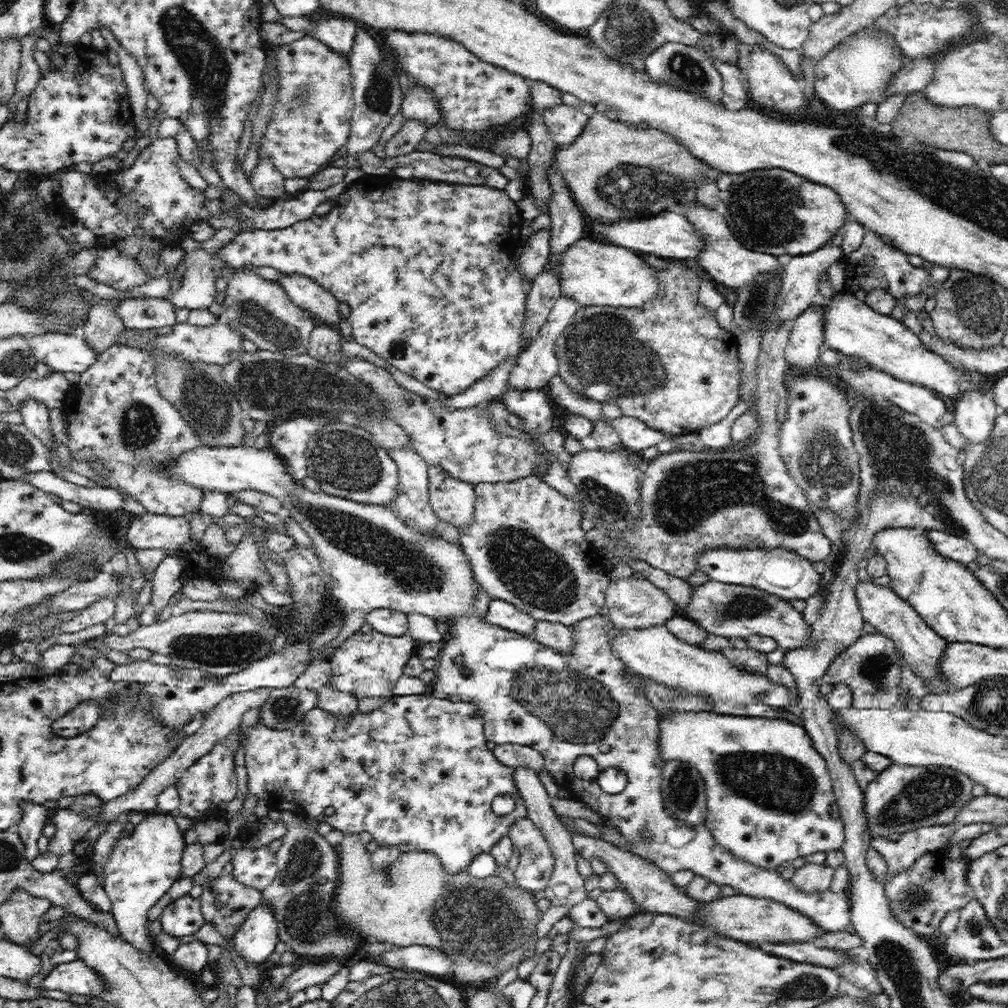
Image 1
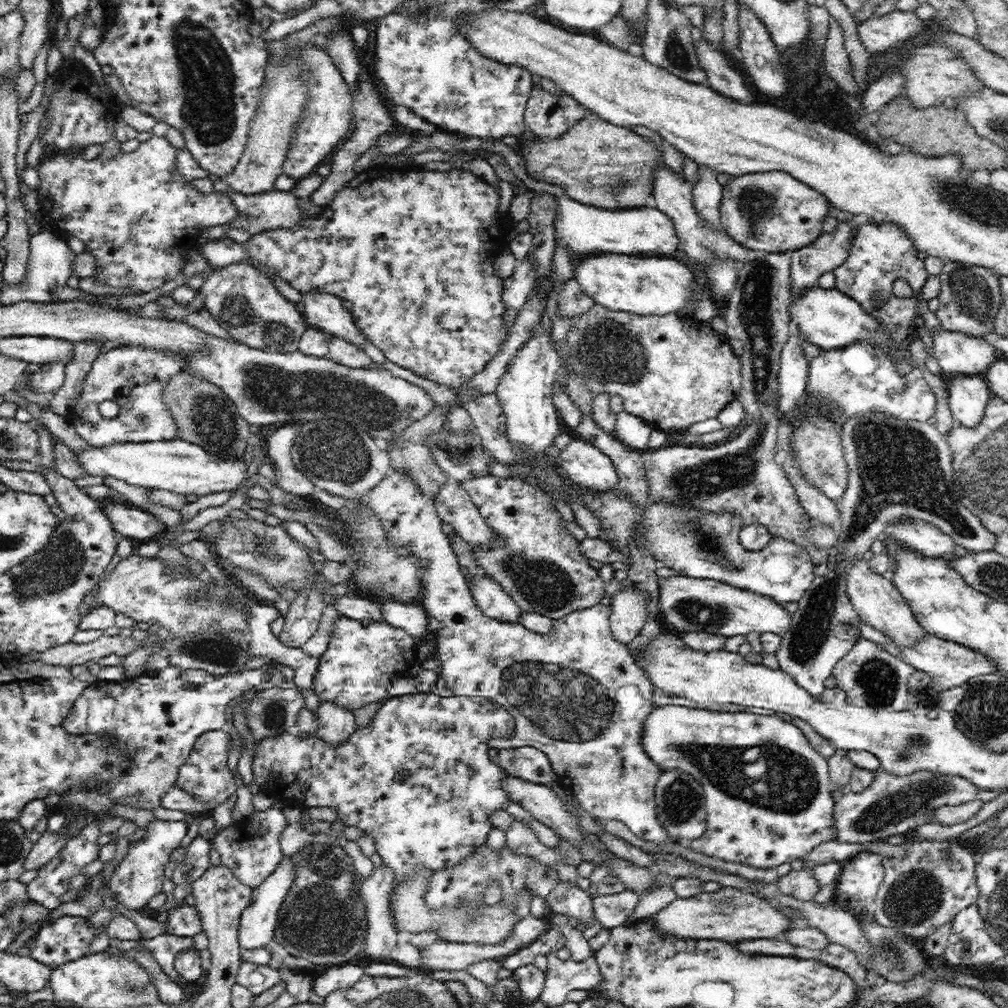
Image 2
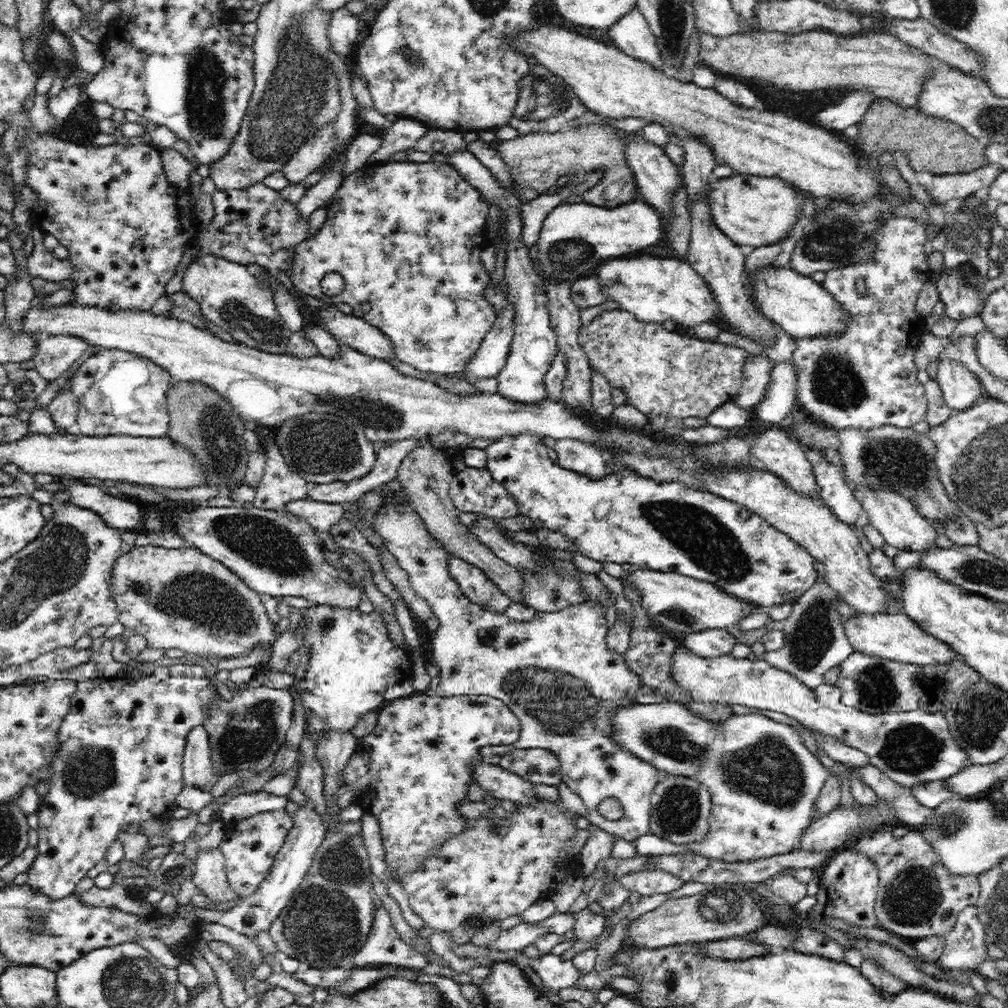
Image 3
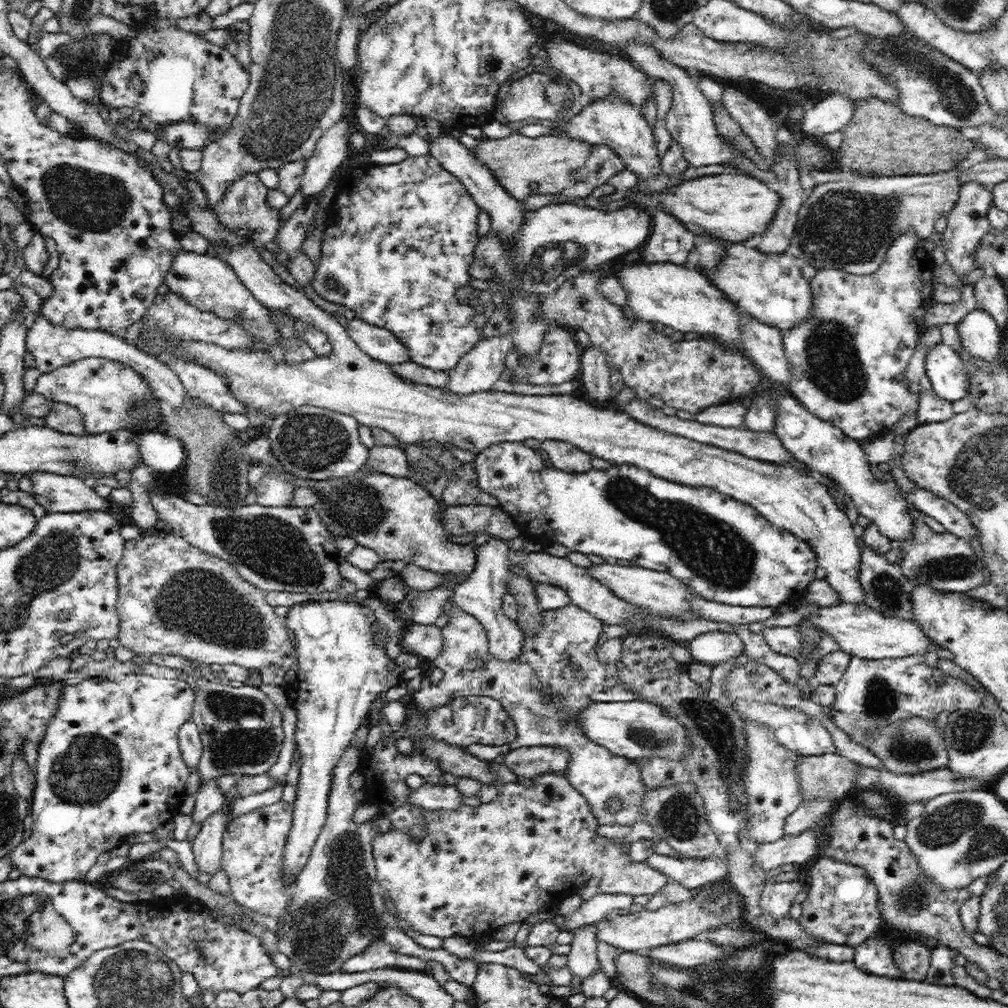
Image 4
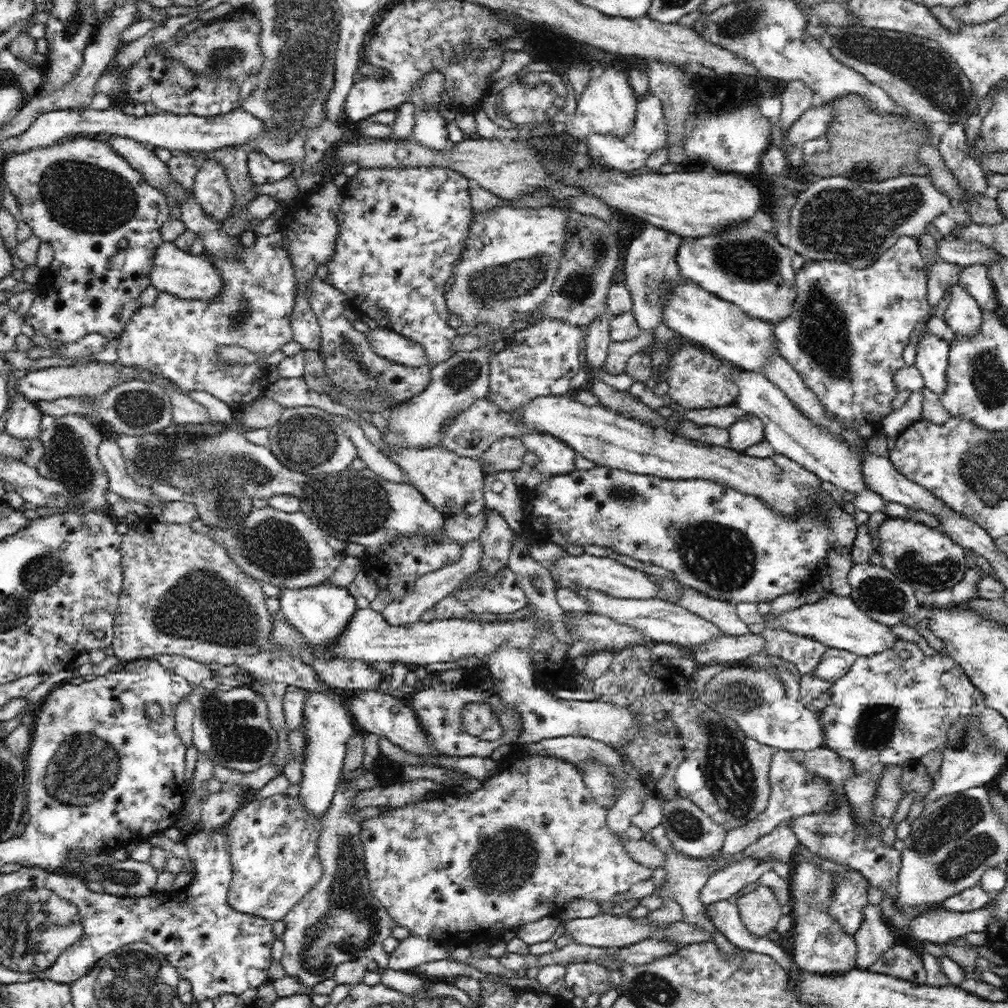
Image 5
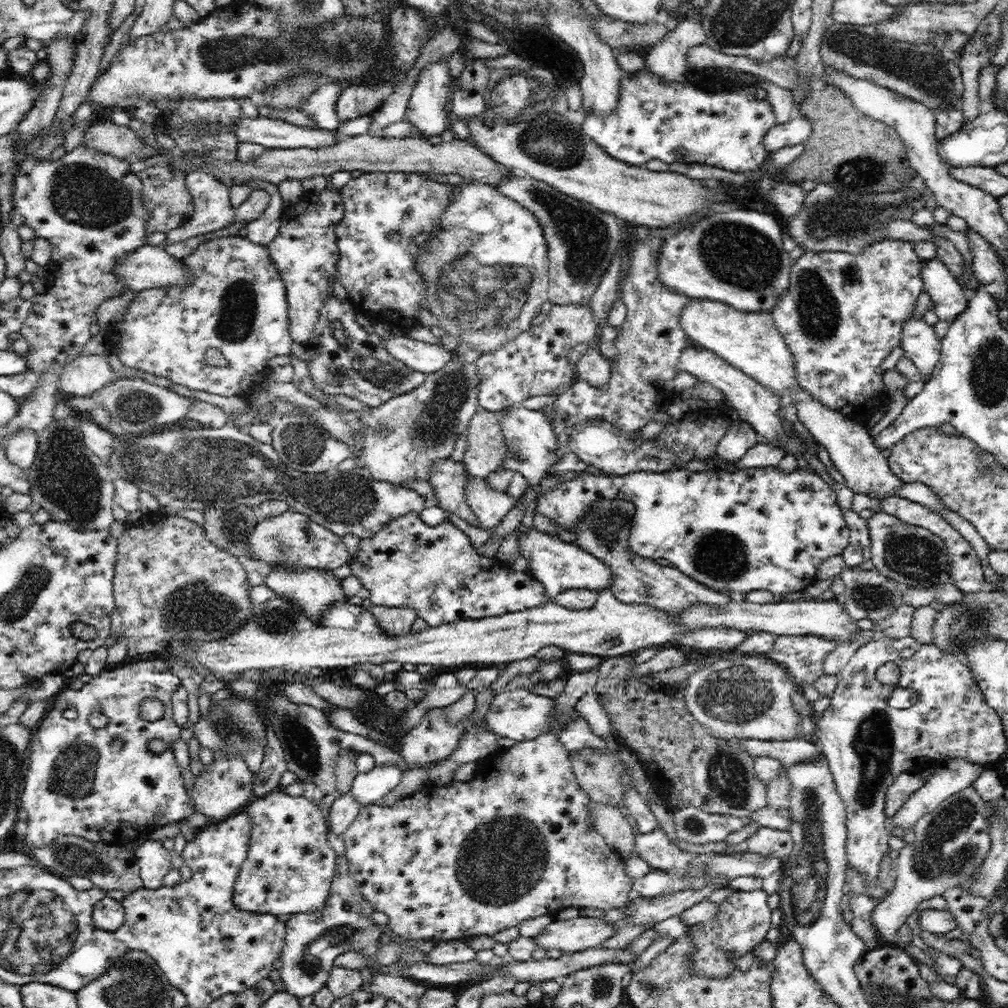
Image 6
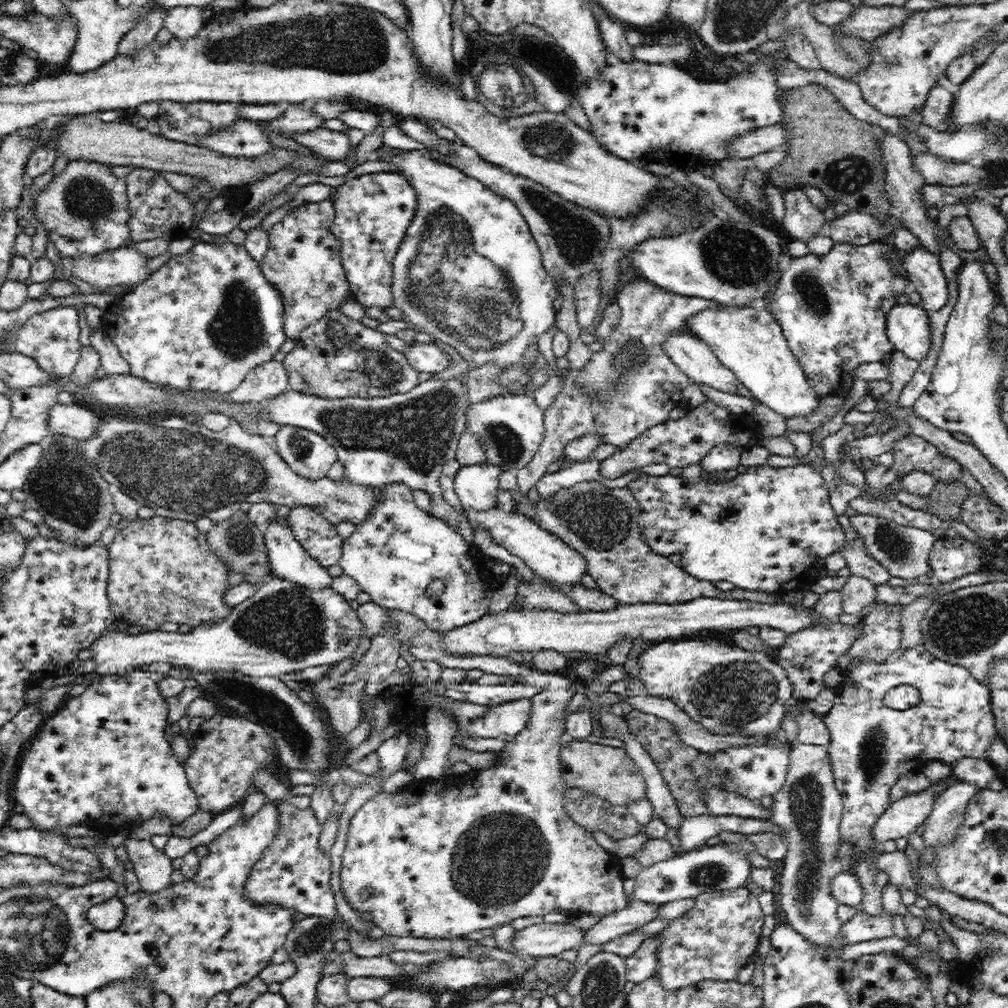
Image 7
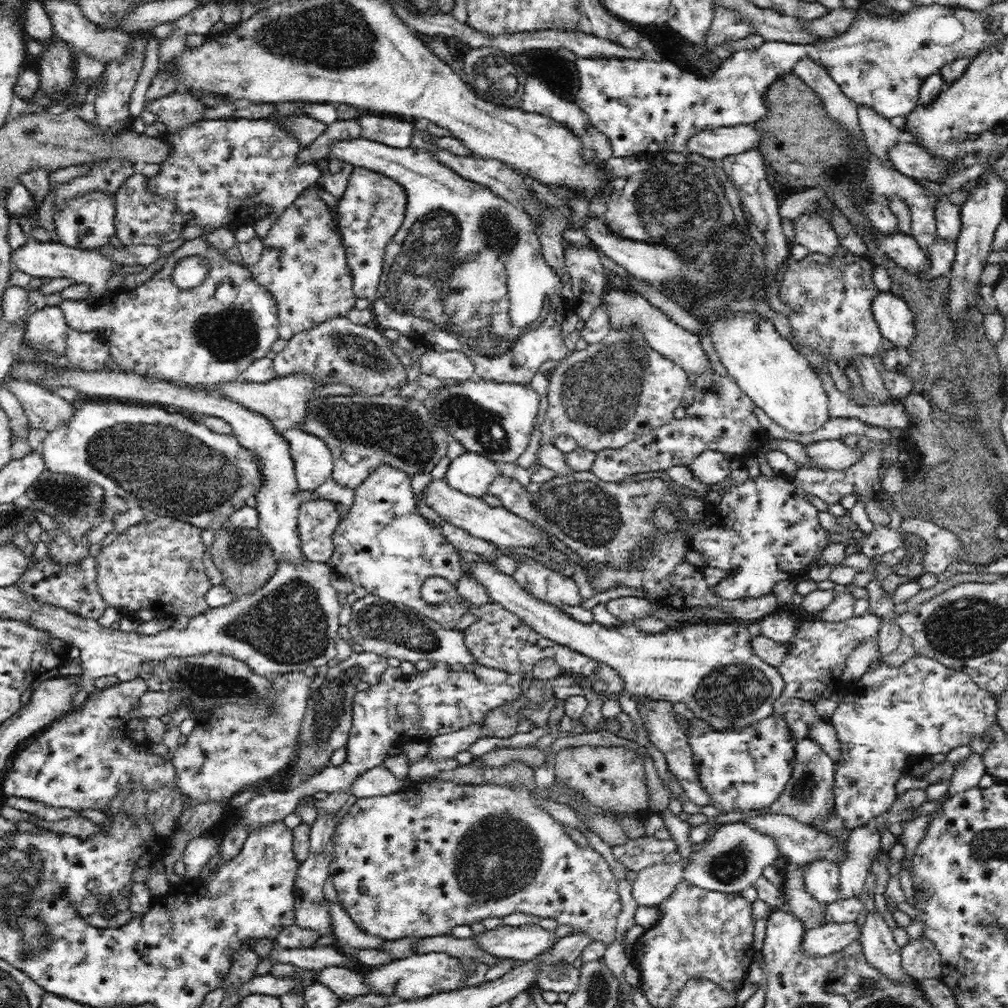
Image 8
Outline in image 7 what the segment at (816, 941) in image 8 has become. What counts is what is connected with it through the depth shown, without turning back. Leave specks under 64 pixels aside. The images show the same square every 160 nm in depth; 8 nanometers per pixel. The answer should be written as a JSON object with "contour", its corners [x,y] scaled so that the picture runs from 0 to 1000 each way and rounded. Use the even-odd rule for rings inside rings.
{"contour":[[[854,902],[839,917],[836,917],[836,929],[849,936],[889,930],[887,909],[889,907],[885,907],[883,903],[876,902],[873,907],[867,909]]]}

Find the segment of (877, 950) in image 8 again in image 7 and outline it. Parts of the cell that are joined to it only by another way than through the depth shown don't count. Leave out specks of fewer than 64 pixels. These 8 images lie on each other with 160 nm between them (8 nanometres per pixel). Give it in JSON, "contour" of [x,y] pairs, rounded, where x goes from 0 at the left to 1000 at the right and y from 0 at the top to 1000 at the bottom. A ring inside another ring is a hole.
{"contour":[[[916,639],[901,643],[893,640],[883,647],[878,658],[871,659],[865,653],[847,651],[835,666],[836,677],[828,682],[825,702],[813,713],[822,726],[819,741],[830,784],[835,789],[834,835],[841,840],[840,863],[849,869],[856,882],[855,903],[861,907],[873,907],[875,881],[869,877],[872,863],[872,847],[875,838],[868,832],[869,817],[881,804],[881,790],[890,773],[904,765],[912,764],[913,758],[933,755],[942,760],[958,753],[980,754],[984,740],[990,734],[988,713],[982,698],[982,688],[978,677],[972,677],[954,660],[943,659],[929,653]],[[891,679],[904,679],[913,686],[913,696],[901,704],[889,704],[879,700],[875,694],[883,683]]]}

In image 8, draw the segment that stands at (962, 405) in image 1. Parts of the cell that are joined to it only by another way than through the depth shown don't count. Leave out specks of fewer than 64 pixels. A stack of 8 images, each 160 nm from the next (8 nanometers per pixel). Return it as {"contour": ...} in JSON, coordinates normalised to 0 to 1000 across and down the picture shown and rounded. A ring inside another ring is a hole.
{"contour":[[[873,292],[868,300],[868,314],[877,336],[889,344],[905,345],[909,339],[909,317],[904,304],[894,294]]]}

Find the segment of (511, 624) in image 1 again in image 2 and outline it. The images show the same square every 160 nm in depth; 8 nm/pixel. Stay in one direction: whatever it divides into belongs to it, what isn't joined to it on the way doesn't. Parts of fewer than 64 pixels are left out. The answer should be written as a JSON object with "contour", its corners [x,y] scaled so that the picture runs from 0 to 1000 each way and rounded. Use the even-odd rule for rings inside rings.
{"contour":[[[472,572],[467,586],[484,613],[497,618],[514,619],[519,617],[519,605],[508,592],[498,585],[494,578]]]}

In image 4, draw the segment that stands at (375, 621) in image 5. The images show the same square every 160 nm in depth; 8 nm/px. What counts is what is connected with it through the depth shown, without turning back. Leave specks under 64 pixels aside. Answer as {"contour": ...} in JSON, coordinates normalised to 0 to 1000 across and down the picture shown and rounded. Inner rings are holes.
{"contour":[[[408,618],[403,626],[400,638],[405,646],[423,654],[431,654],[438,645],[438,630],[433,620],[416,620]]]}

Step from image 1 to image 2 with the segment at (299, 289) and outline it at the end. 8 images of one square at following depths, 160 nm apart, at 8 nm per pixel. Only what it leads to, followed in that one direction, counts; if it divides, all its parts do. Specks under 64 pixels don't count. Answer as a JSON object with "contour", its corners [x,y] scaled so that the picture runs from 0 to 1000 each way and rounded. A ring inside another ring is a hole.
{"contour":[[[321,288],[298,291],[300,292],[298,305],[308,324],[311,323],[330,334],[340,334],[353,342],[363,339],[359,333],[356,333],[347,310],[341,308],[339,298],[335,294]]]}

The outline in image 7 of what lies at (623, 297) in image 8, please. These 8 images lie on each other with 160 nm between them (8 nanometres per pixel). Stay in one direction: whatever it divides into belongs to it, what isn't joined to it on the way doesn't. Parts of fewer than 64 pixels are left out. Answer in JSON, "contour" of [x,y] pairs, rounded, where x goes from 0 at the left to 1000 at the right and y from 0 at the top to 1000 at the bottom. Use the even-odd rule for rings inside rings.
{"contour":[[[683,329],[670,333],[662,341],[661,349],[683,375],[693,382],[702,381],[720,391],[732,391],[736,378],[730,370],[707,350],[702,341]]]}

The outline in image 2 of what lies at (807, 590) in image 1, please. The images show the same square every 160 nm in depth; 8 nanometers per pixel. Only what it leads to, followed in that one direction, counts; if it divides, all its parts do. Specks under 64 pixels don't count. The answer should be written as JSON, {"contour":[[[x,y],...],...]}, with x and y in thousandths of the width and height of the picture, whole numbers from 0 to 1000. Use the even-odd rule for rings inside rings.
{"contour":[[[645,502],[640,508],[638,520],[642,521],[642,532],[645,535],[643,545],[655,560],[665,556],[664,562],[678,567],[679,570],[690,574],[708,574],[714,577],[725,579],[732,583],[741,583],[752,589],[766,592],[773,598],[790,597],[804,583],[809,574],[809,558],[796,544],[790,543],[776,535],[768,535],[757,546],[740,547],[734,540],[732,529],[735,526],[734,516],[722,514],[722,511],[691,510],[688,506],[670,506],[667,503]]]}

